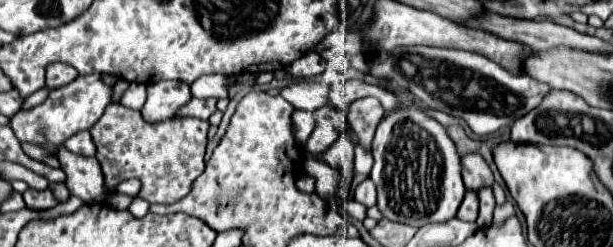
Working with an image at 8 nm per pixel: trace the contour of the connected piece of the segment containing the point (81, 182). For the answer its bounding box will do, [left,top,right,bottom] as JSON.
[59,149,107,203]

